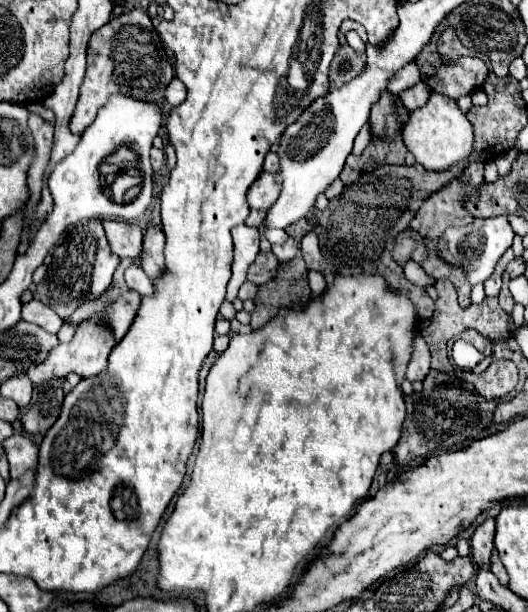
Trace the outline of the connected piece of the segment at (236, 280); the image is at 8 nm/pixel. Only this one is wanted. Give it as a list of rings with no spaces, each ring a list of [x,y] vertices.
[[[236,225],[232,229],[232,239],[234,239],[234,263],[232,263],[232,279],[228,283],[228,293],[226,299],[234,301],[238,295],[238,289],[246,281],[246,273],[250,263],[254,263],[258,255],[258,243],[260,243],[260,231],[246,227],[246,225]]]

